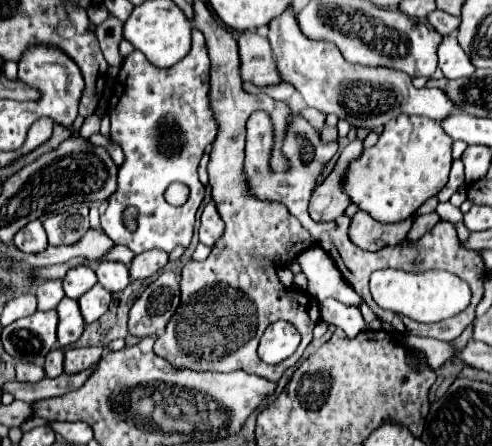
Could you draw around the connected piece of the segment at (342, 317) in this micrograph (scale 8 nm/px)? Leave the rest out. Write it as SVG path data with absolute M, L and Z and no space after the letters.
M323 300L319 304L321 310L321 318L329 324L335 324L337 328L341 328L349 338L357 336L359 332L363 332L367 328L359 308L355 306L347 306L347 304L339 304L339 300Z

